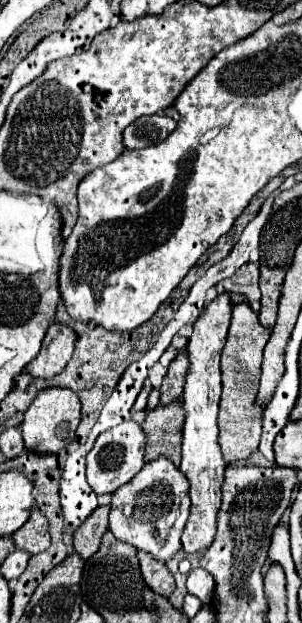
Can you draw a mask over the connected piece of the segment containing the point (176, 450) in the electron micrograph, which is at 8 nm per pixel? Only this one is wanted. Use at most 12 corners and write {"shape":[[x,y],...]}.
{"shape":[[180,401],[150,409],[146,461],[164,455],[180,465],[184,409]]}

